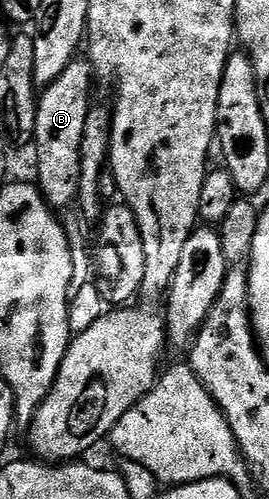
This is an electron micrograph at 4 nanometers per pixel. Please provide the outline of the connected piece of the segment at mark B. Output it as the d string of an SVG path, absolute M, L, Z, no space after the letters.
M77 57L48 87L38 92L35 105L35 175L39 192L52 209L76 202L81 169L81 137L85 137L85 117L91 112L93 68L86 58Z

